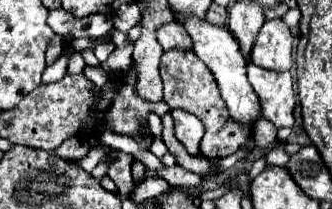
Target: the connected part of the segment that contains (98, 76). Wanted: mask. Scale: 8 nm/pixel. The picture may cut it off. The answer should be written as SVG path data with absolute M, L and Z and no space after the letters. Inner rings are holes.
M87 66L85 70L83 70L83 74L97 86L97 88L103 88L105 86L105 82L107 82L107 74L103 72L103 68L101 66Z

